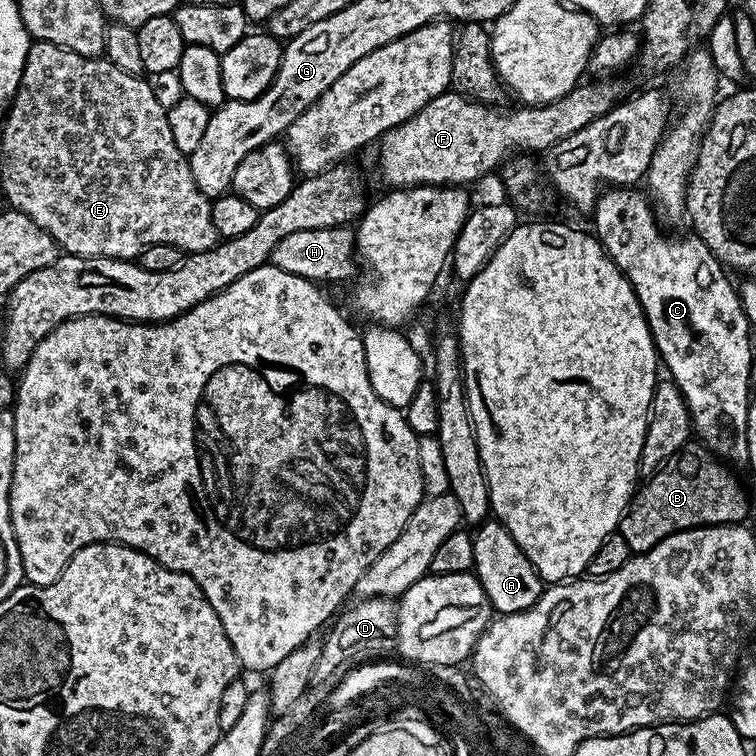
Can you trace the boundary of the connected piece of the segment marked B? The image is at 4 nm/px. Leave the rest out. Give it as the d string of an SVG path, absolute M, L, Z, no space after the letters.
M689 442L683 448L661 464L654 475L647 477L633 495L627 512L620 518L619 531L622 538L632 547L633 553L651 552L653 546L674 532L684 532L688 528L709 528L712 524L738 524L748 512L748 500L744 497L744 488L736 481L725 461L717 458L699 442Z

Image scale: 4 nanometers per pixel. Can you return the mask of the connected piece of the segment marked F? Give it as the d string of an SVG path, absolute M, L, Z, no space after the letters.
M587 84L567 92L561 100L553 104L520 106L517 112L496 112L493 105L481 104L455 90L435 96L422 110L418 110L407 122L385 132L378 141L380 147L380 176L393 189L414 188L422 184L437 186L468 186L471 180L480 180L487 172L501 167L513 154L543 153L553 144L560 144L570 134L582 130L599 116L605 116L616 107L621 99L620 88L616 84Z

